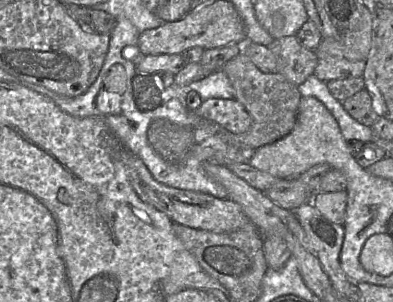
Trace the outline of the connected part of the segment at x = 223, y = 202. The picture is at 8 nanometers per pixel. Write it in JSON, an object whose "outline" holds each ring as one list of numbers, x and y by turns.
{"outline":[[129,151,126,153,126,171,137,196,143,202,164,213,174,223,194,229,224,233,240,229,251,222,242,208,229,198,219,199,205,193,168,187,156,181,143,161]]}

